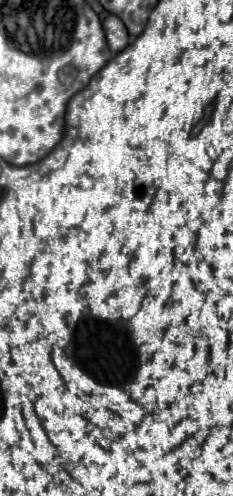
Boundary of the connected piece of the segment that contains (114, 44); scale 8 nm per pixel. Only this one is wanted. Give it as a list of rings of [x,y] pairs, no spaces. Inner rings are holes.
[[[108,16],[108,18],[102,22],[102,26],[104,26],[104,32],[106,32],[106,40],[108,40],[110,52],[112,52],[112,54],[122,52],[122,50],[128,46],[130,36],[128,36],[126,26],[120,22],[120,18]]]

